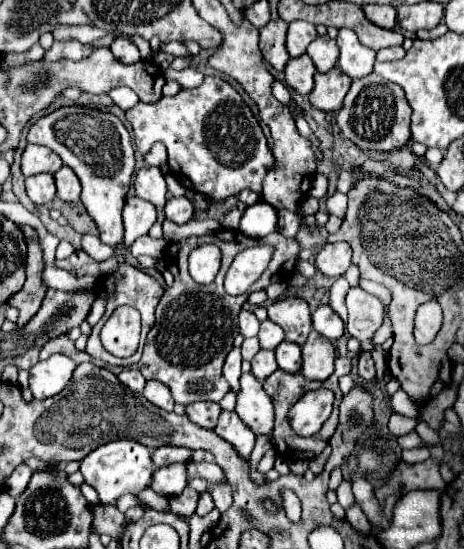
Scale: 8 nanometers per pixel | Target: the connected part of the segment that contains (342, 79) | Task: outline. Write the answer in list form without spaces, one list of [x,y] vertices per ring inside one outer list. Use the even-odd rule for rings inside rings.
[[[339,67],[327,73],[315,73],[315,87],[311,91],[311,103],[321,111],[337,111],[351,87],[351,77],[347,77]]]

